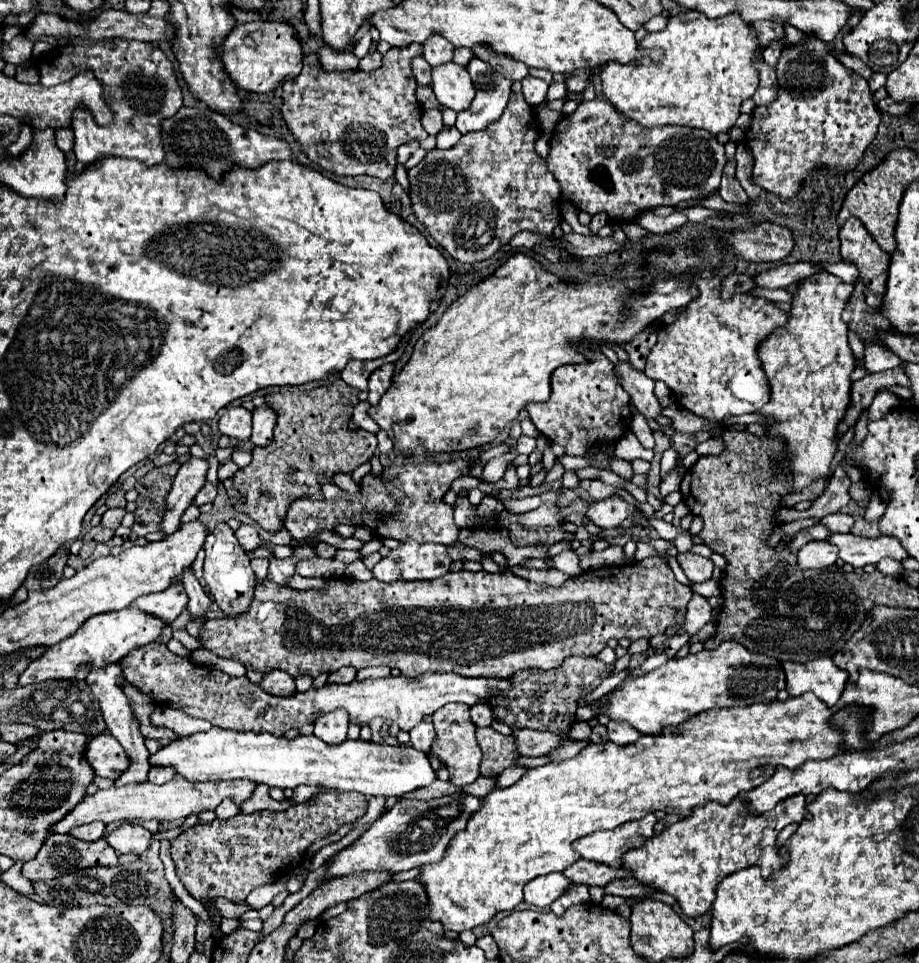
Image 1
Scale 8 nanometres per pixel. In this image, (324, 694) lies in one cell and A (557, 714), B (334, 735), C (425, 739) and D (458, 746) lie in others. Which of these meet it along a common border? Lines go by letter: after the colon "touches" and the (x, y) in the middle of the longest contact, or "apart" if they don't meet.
A: touches (501, 692)
B: touches (331, 711)
C: touches (415, 725)
D: touches (448, 703)

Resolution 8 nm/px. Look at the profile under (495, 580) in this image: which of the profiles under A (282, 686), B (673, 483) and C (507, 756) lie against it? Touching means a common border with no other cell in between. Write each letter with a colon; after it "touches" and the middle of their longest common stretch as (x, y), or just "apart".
A: touches (281, 670)
B: apart
C: apart

